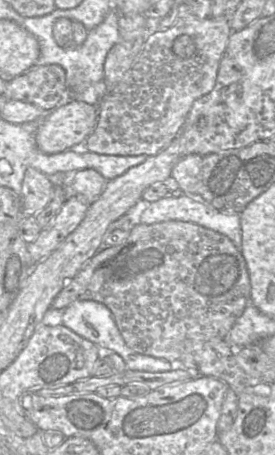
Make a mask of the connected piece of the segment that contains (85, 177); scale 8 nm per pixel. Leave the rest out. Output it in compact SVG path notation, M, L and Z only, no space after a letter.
M82 169L65 174L63 184L67 197L77 196L87 204L96 201L107 184L107 180L94 169Z

